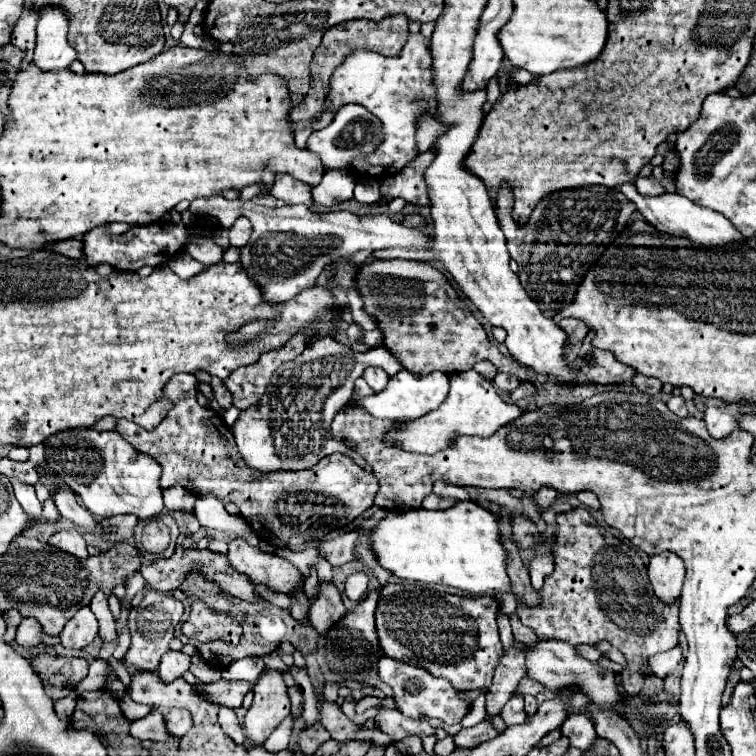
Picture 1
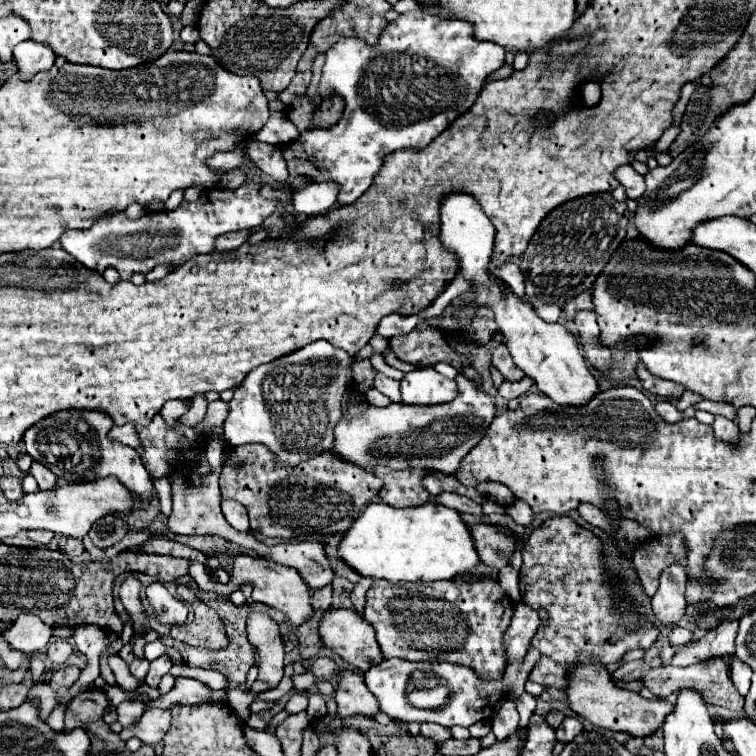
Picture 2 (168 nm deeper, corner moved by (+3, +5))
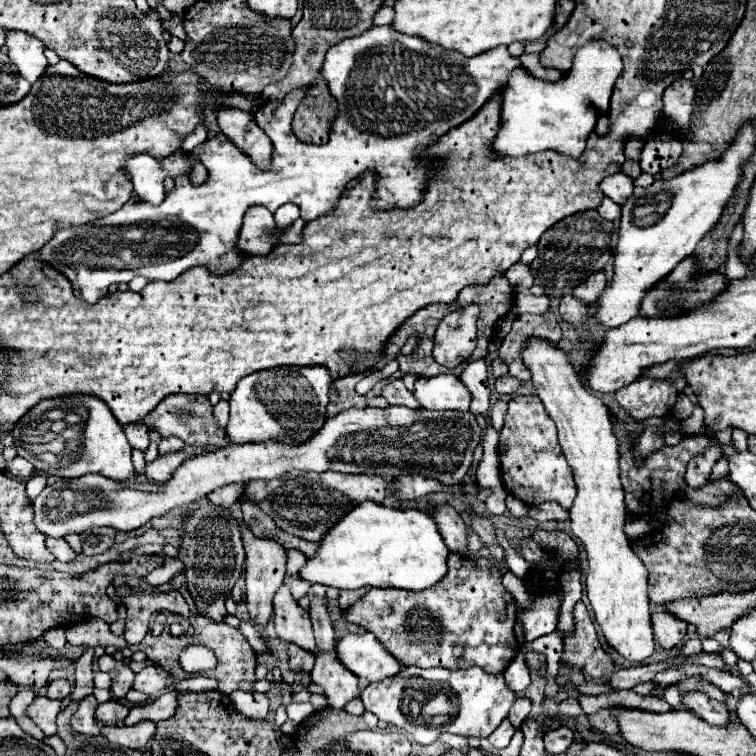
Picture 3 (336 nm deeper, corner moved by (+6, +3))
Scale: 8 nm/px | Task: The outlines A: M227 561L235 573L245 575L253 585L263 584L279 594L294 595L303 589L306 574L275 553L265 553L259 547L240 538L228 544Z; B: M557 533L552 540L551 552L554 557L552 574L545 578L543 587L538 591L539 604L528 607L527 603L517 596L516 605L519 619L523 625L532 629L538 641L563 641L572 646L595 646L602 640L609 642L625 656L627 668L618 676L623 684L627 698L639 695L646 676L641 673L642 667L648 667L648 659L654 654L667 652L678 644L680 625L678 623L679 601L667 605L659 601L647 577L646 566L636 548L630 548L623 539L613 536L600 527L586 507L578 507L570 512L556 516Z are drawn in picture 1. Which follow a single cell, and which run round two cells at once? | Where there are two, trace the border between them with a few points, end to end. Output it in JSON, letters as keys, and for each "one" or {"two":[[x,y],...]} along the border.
{"A":"one","B":"one"}

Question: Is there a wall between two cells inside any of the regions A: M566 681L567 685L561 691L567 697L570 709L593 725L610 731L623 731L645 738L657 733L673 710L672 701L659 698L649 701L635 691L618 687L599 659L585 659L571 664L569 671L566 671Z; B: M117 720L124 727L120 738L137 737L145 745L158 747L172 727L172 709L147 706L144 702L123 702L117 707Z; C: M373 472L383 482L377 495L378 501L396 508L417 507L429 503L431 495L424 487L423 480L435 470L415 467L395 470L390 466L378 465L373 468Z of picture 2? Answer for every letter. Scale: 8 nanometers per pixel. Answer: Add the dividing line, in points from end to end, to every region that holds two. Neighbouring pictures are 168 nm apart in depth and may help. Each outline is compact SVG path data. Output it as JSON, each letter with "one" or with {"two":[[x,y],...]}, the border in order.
{"A":"one","B":{"two":[[146,705],[135,724],[124,728]]},"C":"one"}

